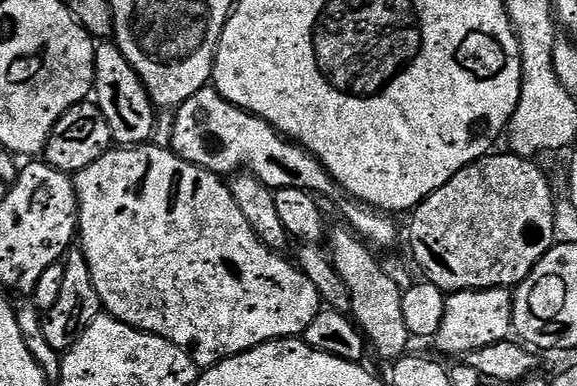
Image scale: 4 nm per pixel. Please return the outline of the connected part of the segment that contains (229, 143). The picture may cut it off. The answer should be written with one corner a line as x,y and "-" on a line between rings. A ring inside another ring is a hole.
215,88
202,89
197,91
197,95
185,99
174,117
175,126
171,129
169,148
181,159
220,175
235,175
240,171
254,173
257,179
261,179
261,183
274,190
302,189
315,195
324,193
343,212
344,219
348,221
344,222
364,242
372,246
380,245
383,249
394,243
395,225
391,222
394,220
388,214
364,205
356,197
350,197
310,151
294,141
286,140
283,134
259,117
229,103

